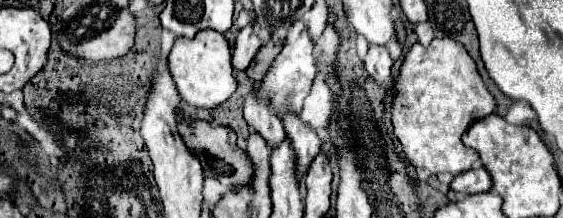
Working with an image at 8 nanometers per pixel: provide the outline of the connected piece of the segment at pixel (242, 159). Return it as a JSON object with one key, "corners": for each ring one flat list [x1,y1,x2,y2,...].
{"corners":[[181,121,179,129,181,129,181,135,183,135,187,147,193,149,193,153,197,153,197,157,203,163,203,169,209,175,213,175,215,179,219,179,225,185,251,185,253,163,249,161,247,153,237,147,235,133,229,127,211,125,207,121,189,121,189,123]]}

